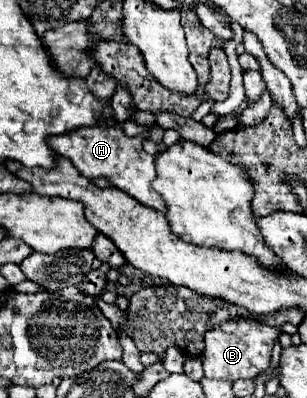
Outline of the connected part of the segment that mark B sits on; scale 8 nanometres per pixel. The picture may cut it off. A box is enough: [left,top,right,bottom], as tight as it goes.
[201,316,279,382]

